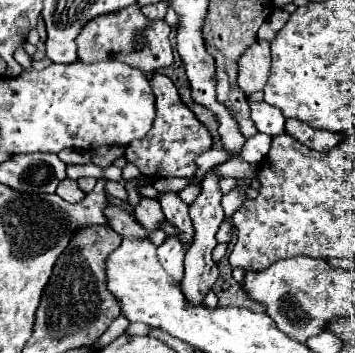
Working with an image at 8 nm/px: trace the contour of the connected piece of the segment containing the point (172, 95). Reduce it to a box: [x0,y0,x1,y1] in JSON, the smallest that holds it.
[126,73,212,179]

